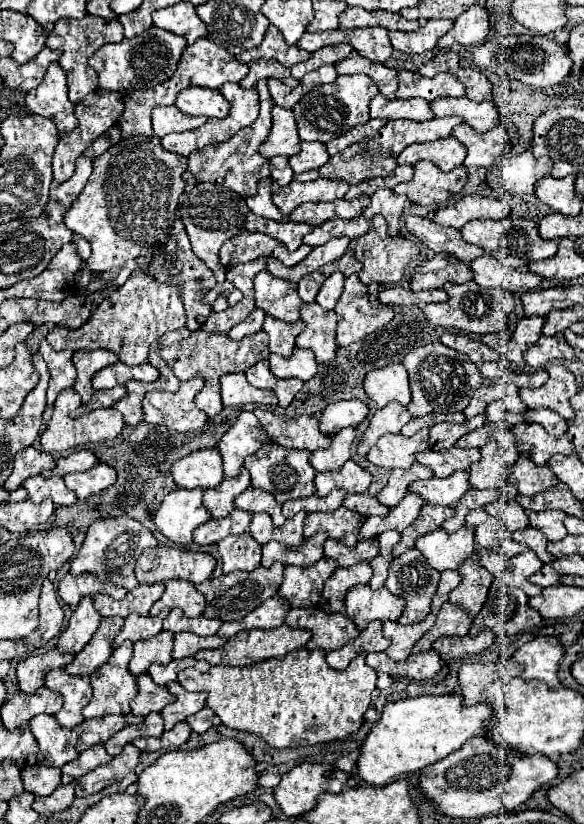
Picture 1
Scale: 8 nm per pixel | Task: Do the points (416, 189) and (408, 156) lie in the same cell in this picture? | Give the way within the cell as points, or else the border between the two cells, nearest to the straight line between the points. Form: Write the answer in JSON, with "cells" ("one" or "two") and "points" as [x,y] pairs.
{"cells":"two","points":[[413,166],[418,161],[426,160],[435,163],[443,172],[448,172],[463,164]]}

